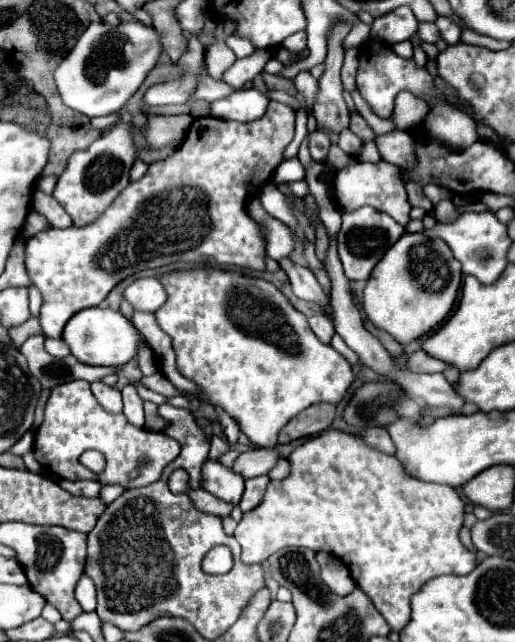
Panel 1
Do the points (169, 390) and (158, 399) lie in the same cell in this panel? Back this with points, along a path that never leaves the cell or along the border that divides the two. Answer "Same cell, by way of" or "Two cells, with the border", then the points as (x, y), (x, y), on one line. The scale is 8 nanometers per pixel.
Two cells, with the border (141, 380), (141, 383), (145, 384), (152, 391), (160, 393), (164, 395), (164, 397), (168, 398)

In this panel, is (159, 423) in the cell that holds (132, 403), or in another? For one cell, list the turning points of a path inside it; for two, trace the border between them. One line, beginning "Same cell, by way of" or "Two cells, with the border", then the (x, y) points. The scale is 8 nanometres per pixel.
Two cells, with the border (143, 402), (143, 410), (145, 413), (145, 425), (143, 426), (143, 428)

